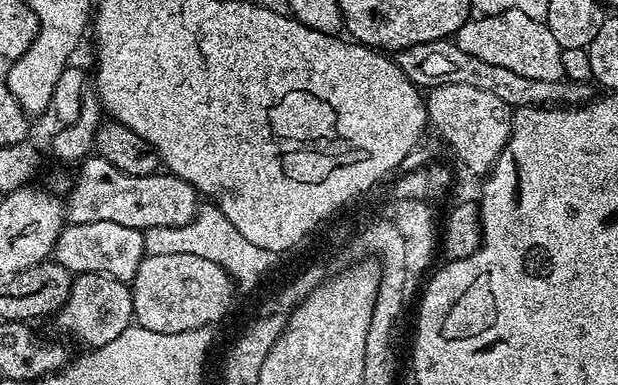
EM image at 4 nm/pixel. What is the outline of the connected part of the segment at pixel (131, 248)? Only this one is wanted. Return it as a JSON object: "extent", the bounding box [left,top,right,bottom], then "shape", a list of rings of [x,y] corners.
{"extent":[52,222,146,282],"shape":[[[119,222],[66,223],[53,247],[52,259],[74,274],[103,274],[131,282],[146,255],[145,232],[140,228],[119,226]]]}

